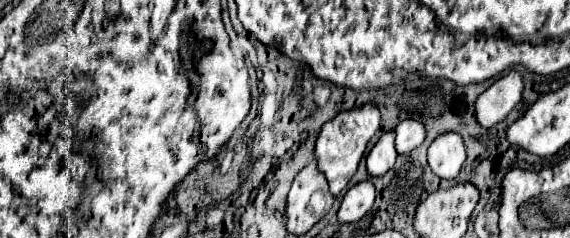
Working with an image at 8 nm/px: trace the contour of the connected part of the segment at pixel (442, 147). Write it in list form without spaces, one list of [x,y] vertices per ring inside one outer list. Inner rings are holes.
[[[445,133],[429,147],[429,167],[439,179],[455,179],[465,163],[465,147],[457,133]]]

